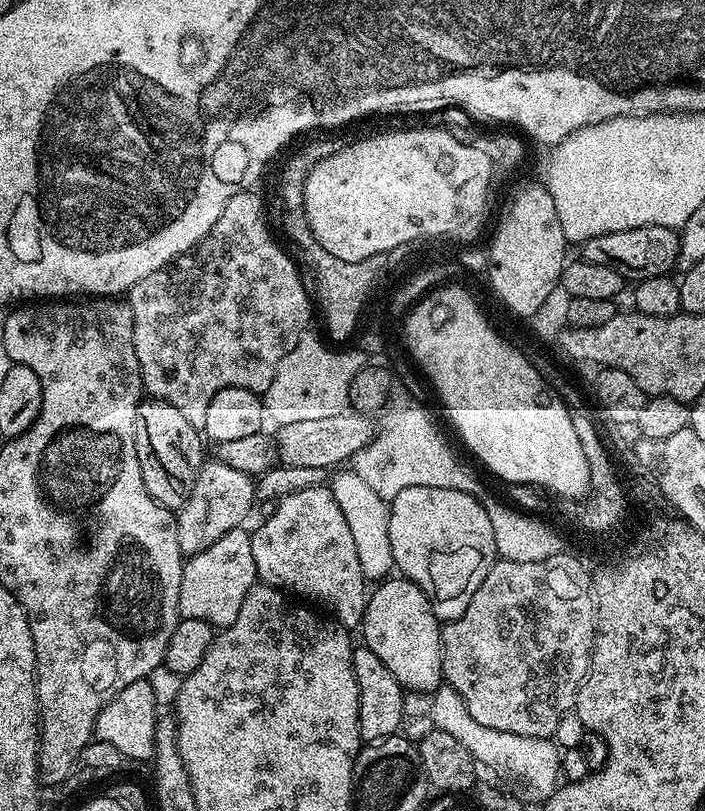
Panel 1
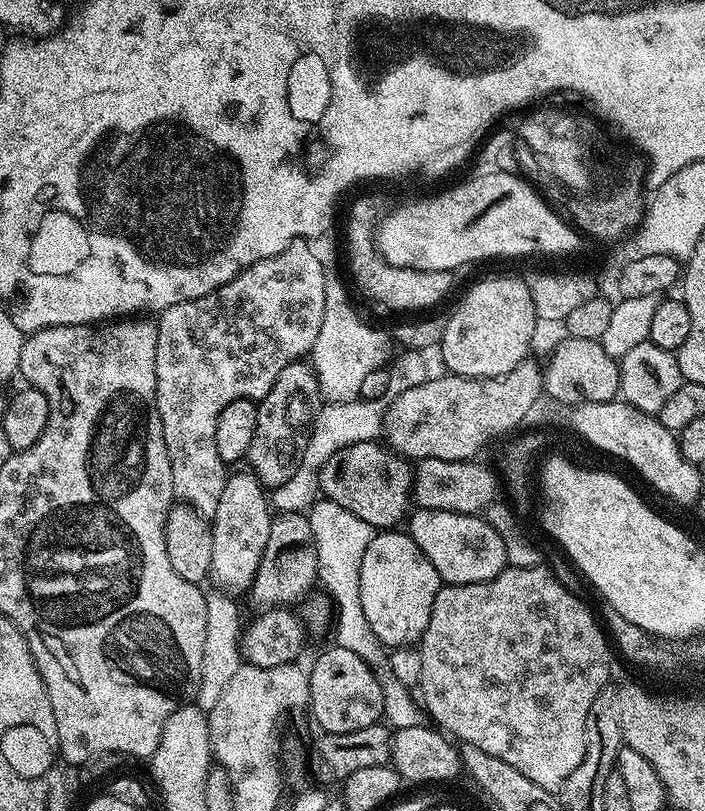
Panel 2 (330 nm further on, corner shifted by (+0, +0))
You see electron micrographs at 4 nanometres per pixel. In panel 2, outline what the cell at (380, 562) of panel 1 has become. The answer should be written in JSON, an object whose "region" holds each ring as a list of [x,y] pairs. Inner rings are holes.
{"region":[[[317,499],[307,513],[313,542],[316,543],[317,574],[319,587],[323,589],[334,609],[334,623],[330,629],[335,647],[351,650],[370,666],[370,670],[378,678],[378,686],[382,686],[384,699],[384,715],[389,729],[395,730],[406,726],[418,726],[422,723],[422,712],[407,700],[405,689],[394,678],[394,670],[390,670],[389,649],[370,630],[370,622],[366,622],[366,614],[362,610],[362,554],[366,554],[366,546],[376,536],[377,529],[370,526],[370,522],[362,522],[350,510],[342,510],[338,502],[333,500]]]}

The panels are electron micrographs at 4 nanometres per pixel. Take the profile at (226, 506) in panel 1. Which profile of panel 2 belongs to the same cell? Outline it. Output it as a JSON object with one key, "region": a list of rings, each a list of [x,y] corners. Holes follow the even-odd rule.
{"region":[[[297,362],[286,366],[270,386],[270,394],[258,401],[258,426],[254,426],[254,442],[246,457],[247,467],[260,479],[265,489],[282,486],[298,470],[314,426],[316,413],[322,407],[322,397],[316,372],[311,363]]]}

